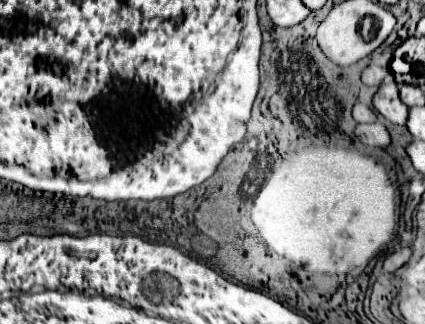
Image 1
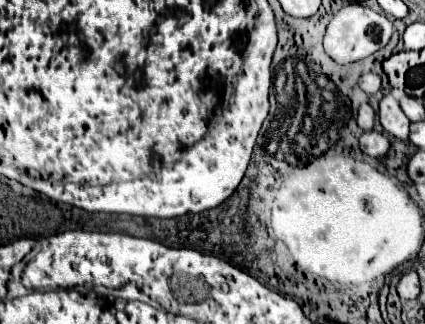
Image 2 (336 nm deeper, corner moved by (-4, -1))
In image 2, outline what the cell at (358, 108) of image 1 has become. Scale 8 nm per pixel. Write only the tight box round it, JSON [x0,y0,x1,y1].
[358,104,376,130]

